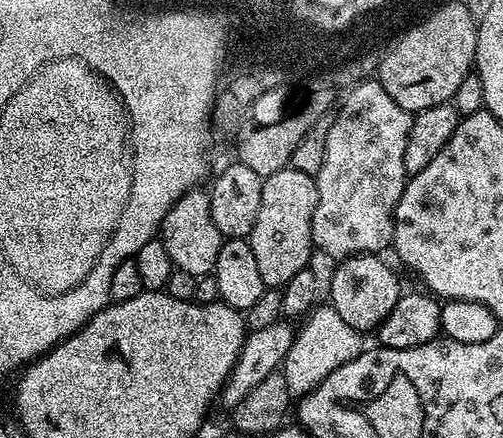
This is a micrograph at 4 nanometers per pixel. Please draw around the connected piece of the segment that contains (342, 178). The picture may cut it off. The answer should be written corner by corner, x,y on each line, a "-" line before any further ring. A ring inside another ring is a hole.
360,81
354,84
346,92
347,100
338,107
331,119
331,128
329,129
329,141
325,143
325,165
321,165
319,174
315,176
315,184
317,185
317,209
313,209
313,229
311,230
311,241
316,248
319,247
327,255
332,255
332,260
342,261
352,255
361,255
364,253
383,253
383,250
392,246
395,238
395,210
401,201
401,193
407,186
409,178
405,169
405,141
409,137
409,129
411,128
412,112
401,109
401,105
397,105
397,101
393,101
393,97
389,97
389,93
385,93
385,89
377,81

